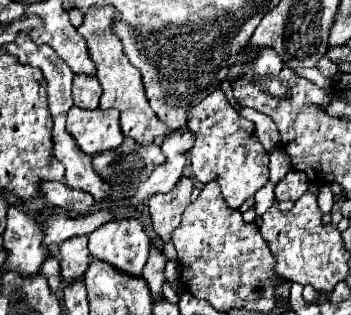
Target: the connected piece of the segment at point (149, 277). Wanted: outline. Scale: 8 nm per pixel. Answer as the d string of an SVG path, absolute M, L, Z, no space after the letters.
M151 243L151 245L149 245L149 259L147 259L147 265L145 265L141 277L147 281L153 299L159 299L159 297L161 297L161 285L163 285L163 281L165 281L165 275L163 275L165 261L167 261L167 259L165 259L165 255L161 253L161 249L157 249L157 247Z

